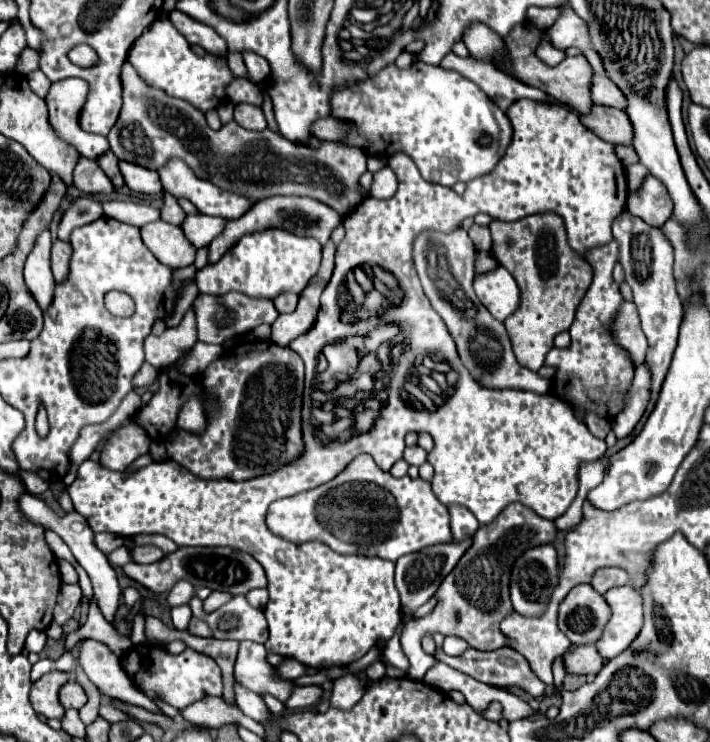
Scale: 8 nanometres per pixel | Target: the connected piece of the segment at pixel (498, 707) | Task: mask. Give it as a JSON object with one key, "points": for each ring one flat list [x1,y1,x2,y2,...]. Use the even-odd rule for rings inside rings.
{"points":[[500,702,488,704,488,708,482,712,482,716,486,720,492,720,492,722,502,722,504,720,504,716,502,716,502,704]]}

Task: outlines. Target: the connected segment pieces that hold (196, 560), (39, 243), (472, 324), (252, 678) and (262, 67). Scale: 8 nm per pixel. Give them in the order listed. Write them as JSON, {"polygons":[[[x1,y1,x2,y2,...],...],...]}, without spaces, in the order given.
{"polygons":[[[184,546,178,548,174,554,164,556,164,560,156,562,156,564,134,564,128,562,122,566,124,574,128,578,132,578,134,582,142,584,144,588,148,588,154,594,164,594,168,592,174,582,178,580,188,580,194,588,210,588,210,590,222,590,222,592,230,592,230,594,248,594,254,588,266,588,266,574,260,566,260,562,250,556,248,552,242,550,230,550,230,548,192,548,192,546]],[[48,228,40,232,40,236,34,242,32,252,28,254,26,266,24,266,24,278,34,294,36,302,42,310,46,310,54,296,54,276,50,272,50,232]],[[458,228,454,232,420,232,414,240,414,264,428,296,432,308,442,316,450,334,456,340,458,354,476,382,486,388,518,388,518,390,532,390,538,394,550,392,552,380,538,376,536,372,520,366,512,352,512,344,506,332,504,322,496,320,486,306,478,300,472,288,472,274,474,274,474,256,476,248,466,234,466,230]],[[242,642,236,660,236,682,250,688,256,694,270,692,280,702,290,696,294,684,290,680,280,680,274,674,274,666,266,662,266,648,256,642]],[[246,50,246,52,242,52,242,58,244,58,244,64,248,68,248,80,252,84,260,84,270,74,270,66,262,56]]]}

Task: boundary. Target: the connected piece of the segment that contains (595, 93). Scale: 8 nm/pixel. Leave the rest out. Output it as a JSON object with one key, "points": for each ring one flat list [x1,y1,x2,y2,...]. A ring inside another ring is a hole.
{"points":[[600,74,592,76,590,94,592,94,594,104,614,106,614,108,620,108,620,110,626,106,626,98,622,96,622,92,618,92,618,86,606,76,600,76]]}

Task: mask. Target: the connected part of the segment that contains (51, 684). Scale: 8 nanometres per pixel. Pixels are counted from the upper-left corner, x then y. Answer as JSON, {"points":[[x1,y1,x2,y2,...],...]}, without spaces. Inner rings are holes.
{"points":[[52,670,52,672,44,674,38,682,32,684,32,690,30,690,32,708,44,718,58,718,58,720,62,720,66,710,62,708,62,704,58,700,58,690,68,680,70,680,70,674,66,674,66,672]]}

